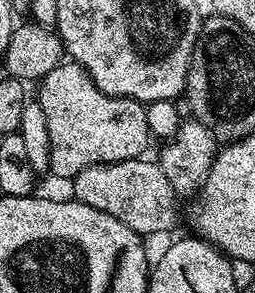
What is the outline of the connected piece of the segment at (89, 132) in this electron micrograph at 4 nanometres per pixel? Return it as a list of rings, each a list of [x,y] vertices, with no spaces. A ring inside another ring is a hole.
[[[63,61],[52,73],[48,73],[40,81],[42,87],[36,92],[39,105],[44,109],[44,118],[48,120],[48,141],[50,142],[50,169],[52,174],[73,179],[80,169],[88,169],[88,165],[115,163],[140,159],[147,154],[150,147],[150,119],[146,116],[147,108],[135,99],[125,99],[104,93],[88,77],[88,73],[79,63]]]

